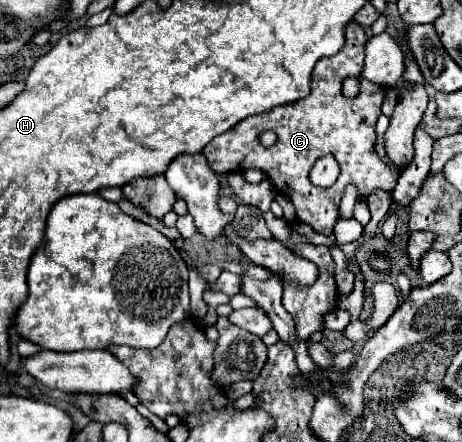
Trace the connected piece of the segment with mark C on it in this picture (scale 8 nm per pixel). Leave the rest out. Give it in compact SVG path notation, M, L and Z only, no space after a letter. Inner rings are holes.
M350 21L346 25L346 43L344 47L332 55L322 57L314 71L312 71L312 85L310 95L286 107L276 107L266 115L254 115L238 123L238 127L226 131L224 135L214 137L206 147L204 155L210 167L218 175L226 173L242 173L246 169L260 169L272 181L276 193L286 195L292 199L296 207L296 221L310 225L314 231L322 235L332 235L340 199L348 185L356 185L358 197L366 199L374 189L392 191L402 170L391 169L374 151L374 127L380 115L380 105L384 99L384 87L362 79L362 65L364 65L364 45L368 37L364 29ZM354 77L360 83L360 93L354 97L344 97L342 83L344 79ZM264 131L274 131L278 141L272 147L264 147L260 143L260 135ZM324 155L334 155L340 165L338 181L328 187L312 187L308 173L316 159Z

